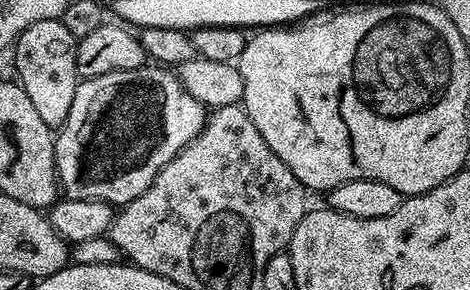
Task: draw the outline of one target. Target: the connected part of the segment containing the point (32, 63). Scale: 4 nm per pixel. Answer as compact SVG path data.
M60 19L39 21L26 27L16 38L16 73L18 83L30 95L42 123L52 130L59 130L70 115L70 105L74 103L74 91L78 84L76 72L76 47L78 39L70 33Z

